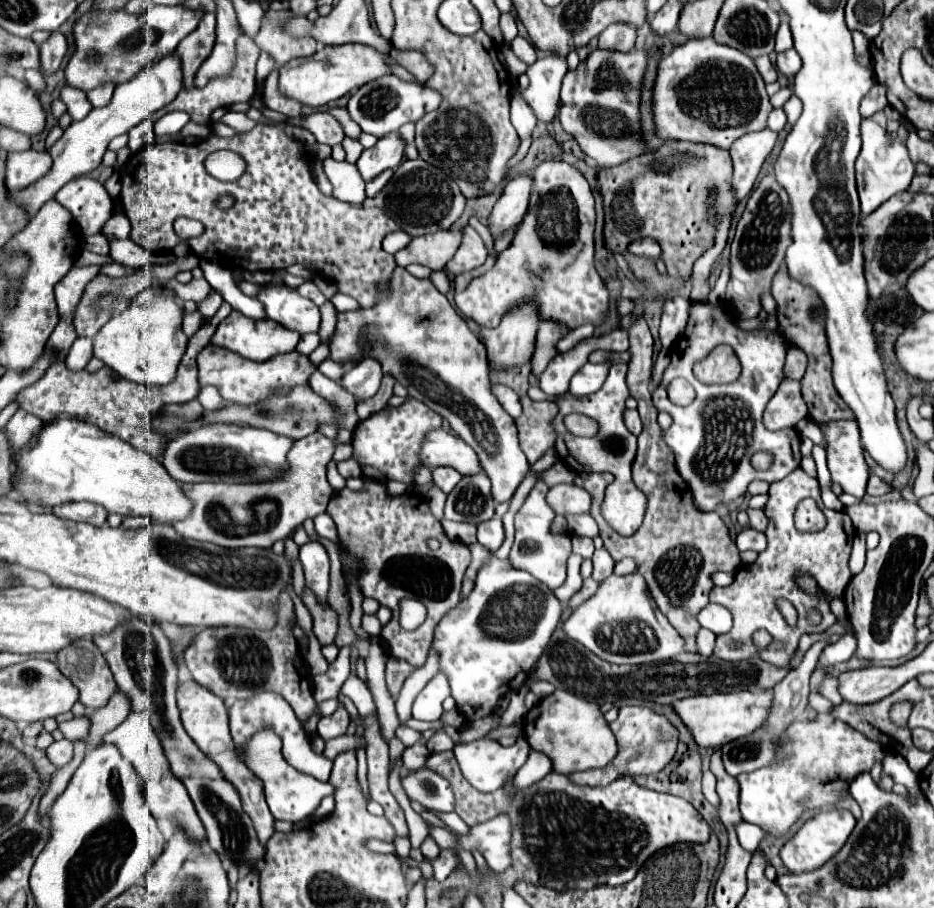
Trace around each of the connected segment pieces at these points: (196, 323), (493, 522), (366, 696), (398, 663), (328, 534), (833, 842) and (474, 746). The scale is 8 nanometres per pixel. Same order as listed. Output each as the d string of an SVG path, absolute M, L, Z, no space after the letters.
M193 311L193 313L183 317L183 333L187 337L193 337L193 333L197 333L199 327L201 327L201 315L199 315L199 311Z
M489 519L489 521L485 521L485 523L479 523L477 525L477 541L483 545L483 547L487 547L489 551L497 551L499 547L501 547L501 543L503 543L503 523L501 523L501 519Z
M351 675L343 687L341 687L341 693L345 693L347 697L351 697L351 701L355 703L355 707L359 709L361 713L361 719L365 715L369 715L371 711L375 711L375 705L373 705L373 697L369 693L369 689L365 687L365 683L361 683L361 679L357 675Z
M389 657L387 661L387 687L391 693L399 693L403 687L403 681L407 679L407 675L411 675L415 669L411 665L407 665L401 659Z
M327 513L317 515L317 519L313 519L313 521L315 521L315 531L317 531L317 535L321 535L321 537L325 537L325 539L331 539L331 541L337 541L337 529L335 529L335 525L333 525L333 519L331 519Z
M841 809L821 811L817 813L817 817L809 819L789 843L781 847L781 859L791 873L809 873L813 869L819 869L821 865L825 865L825 861L829 861L829 857L841 851L841 845L845 845L853 829L855 829L855 817L849 811Z
M517 737L517 741L511 747L503 747L497 741L493 741L493 739L479 739L479 741L471 741L467 745L457 745L455 757L459 761L463 777L475 789L491 793L491 791L501 789L523 767L523 763L529 757L529 743L523 737Z

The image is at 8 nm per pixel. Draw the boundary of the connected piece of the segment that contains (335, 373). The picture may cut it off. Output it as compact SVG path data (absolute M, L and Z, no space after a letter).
M325 359L325 361L319 365L319 371L321 371L325 377L333 379L333 381L339 381L339 377L345 373L345 369L347 369L347 367L343 367L343 365L339 365L339 363L331 361L331 359Z

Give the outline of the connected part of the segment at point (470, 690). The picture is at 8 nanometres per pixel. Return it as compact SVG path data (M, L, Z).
M491 555L479 567L475 589L441 619L431 643L431 649L439 653L439 671L447 675L451 697L455 699L467 721L491 715L497 701L501 699L501 695L507 693L507 689L511 691L515 683L517 687L525 683L533 665L545 651L555 627L559 625L561 611L563 607L553 595L553 591L545 585L539 585L539 581L533 579L527 571L515 569L509 559L499 559Z

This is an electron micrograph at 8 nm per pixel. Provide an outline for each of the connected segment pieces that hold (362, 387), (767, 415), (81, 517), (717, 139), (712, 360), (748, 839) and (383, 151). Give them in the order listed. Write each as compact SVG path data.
M367 359L351 367L339 381L339 387L355 397L355 403L371 399L381 385L381 365L375 359Z
M785 377L763 413L763 425L769 431L795 427L797 421L803 419L805 415L807 405L801 397L801 383Z
M69 503L69 505L57 505L57 509L53 509L51 513L55 513L61 519L71 519L71 521L81 521L81 523L89 523L95 527L105 525L107 521L107 513L105 509L101 509L99 505L93 503Z
M713 37L689 39L685 45L673 49L673 53L669 53L659 63L653 99L653 113L659 137L691 143L709 143L721 149L729 149L733 141L745 133L765 129L767 117L773 111L769 97L765 93L763 77L759 75L755 61L749 55L741 53L739 49L713 41Z
M719 345L695 365L695 377L701 383L733 383L741 375L741 363L727 345Z
M745 821L737 823L735 825L735 831L737 831L737 839L739 839L741 847L745 851L749 851L749 853L755 853L757 851L757 845L759 845L761 837L765 835L763 829L759 829L759 827L751 825L751 823L745 823Z
M397 133L381 137L375 147L365 149L357 161L357 171L361 173L363 181L369 183L385 169L397 167L401 163L403 149L405 149L405 143Z

